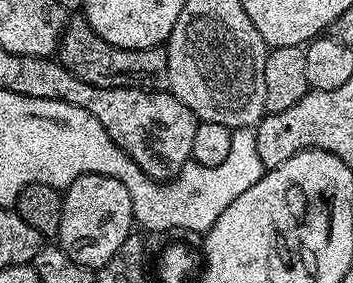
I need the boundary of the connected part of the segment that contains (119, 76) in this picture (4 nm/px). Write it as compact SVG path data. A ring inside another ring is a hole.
M73 17L66 22L65 31L57 45L56 58L79 81L100 87L130 87L144 91L164 91L169 81L167 50L164 46L147 49L123 49L103 41L83 17ZM77 18L77 19L73 19Z

